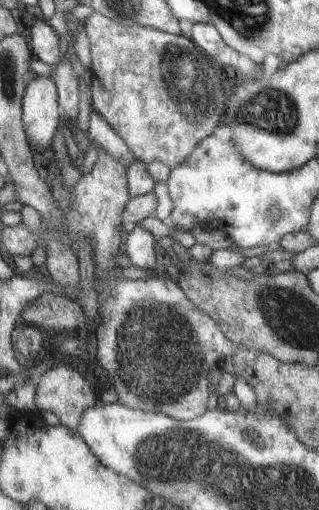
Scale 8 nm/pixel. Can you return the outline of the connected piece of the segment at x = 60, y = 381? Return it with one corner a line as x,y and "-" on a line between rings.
68,366
48,370
36,384
36,410
50,410
60,420
60,425
76,430
82,412
95,404
98,393
92,384

